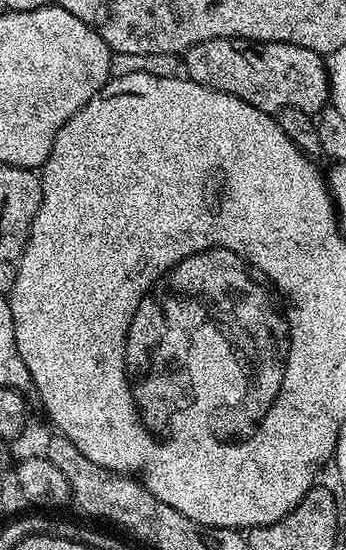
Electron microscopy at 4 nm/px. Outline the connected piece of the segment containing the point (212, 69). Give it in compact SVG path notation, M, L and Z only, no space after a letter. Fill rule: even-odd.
M211 38L183 51L183 58L183 73L190 81L226 92L273 116L282 108L302 108L316 116L330 102L327 61L318 52L298 44Z

